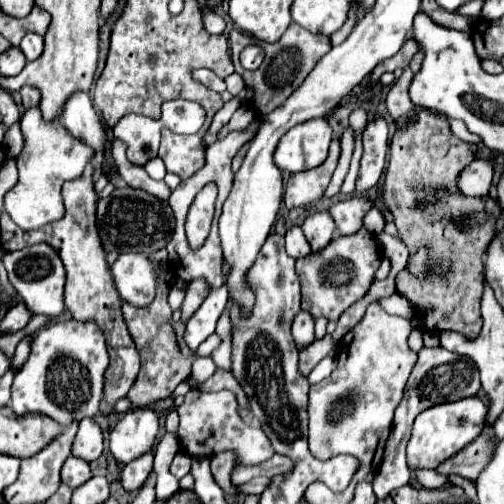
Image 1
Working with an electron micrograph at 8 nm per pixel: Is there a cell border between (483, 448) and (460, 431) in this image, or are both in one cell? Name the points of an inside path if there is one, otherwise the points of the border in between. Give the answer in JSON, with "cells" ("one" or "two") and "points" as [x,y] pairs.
{"cells":"two","points":[[451,459],[459,454],[460,451],[463,451],[464,447],[475,442],[477,438],[480,438],[480,435],[483,435],[490,429]]}

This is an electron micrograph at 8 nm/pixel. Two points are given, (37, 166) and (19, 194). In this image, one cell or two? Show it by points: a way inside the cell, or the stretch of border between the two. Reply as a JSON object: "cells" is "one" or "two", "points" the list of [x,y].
{"cells":"one","points":[[37,185]]}

